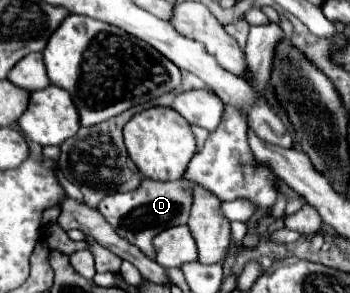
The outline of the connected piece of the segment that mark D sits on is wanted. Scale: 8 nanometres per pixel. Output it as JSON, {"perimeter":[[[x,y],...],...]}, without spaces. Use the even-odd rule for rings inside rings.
{"perimeter":[[[145,180],[137,190],[133,192],[115,192],[105,196],[99,204],[97,210],[101,216],[115,228],[115,232],[125,238],[127,242],[135,244],[147,258],[155,260],[153,252],[153,236],[159,234],[165,228],[187,224],[189,210],[191,210],[191,192],[189,192],[189,182],[187,180],[177,180],[177,182],[157,182],[157,180]]]}

